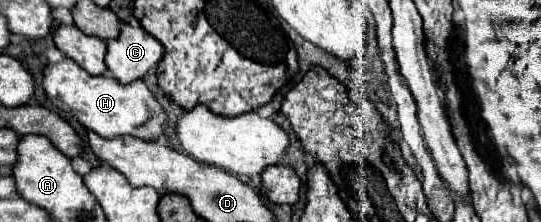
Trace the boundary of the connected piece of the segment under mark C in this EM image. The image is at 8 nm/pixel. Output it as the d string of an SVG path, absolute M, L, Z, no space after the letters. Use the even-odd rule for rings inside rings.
M121 24L121 36L107 42L107 70L123 84L143 78L161 58L161 42L141 26Z

